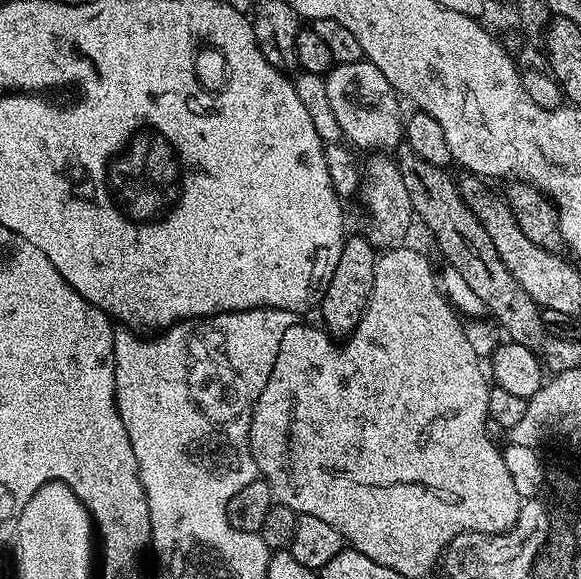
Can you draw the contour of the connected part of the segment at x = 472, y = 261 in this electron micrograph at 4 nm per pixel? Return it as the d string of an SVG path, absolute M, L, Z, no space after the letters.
M405 140L397 145L395 159L411 197L416 219L422 220L429 227L445 259L444 263L459 270L460 276L464 277L464 281L475 290L476 297L483 302L486 313L496 321L500 331L512 343L540 349L547 335L541 309L531 294L527 294L527 290L523 290L523 286L511 278L511 270L503 266L503 258L499 258L495 242L491 242L487 230L483 230L483 222L479 222L479 218L475 218L475 214L466 206L456 179L453 180L446 169L422 160Z

